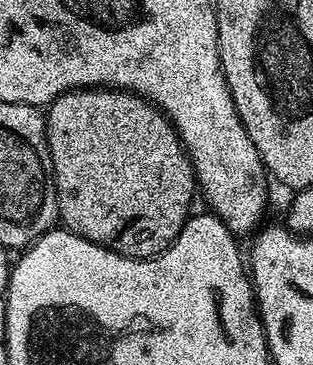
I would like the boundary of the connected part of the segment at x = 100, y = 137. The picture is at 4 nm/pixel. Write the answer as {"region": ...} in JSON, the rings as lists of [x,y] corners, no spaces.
{"region":[[[81,87],[77,91],[63,93],[54,103],[48,104],[44,117],[45,136],[47,145],[51,149],[53,176],[57,186],[57,214],[64,230],[132,259],[153,259],[156,255],[163,254],[184,229],[185,220],[191,215],[189,206],[193,203],[193,191],[195,195],[198,190],[197,177],[193,173],[193,162],[189,159],[185,146],[182,145],[176,129],[173,128],[164,111],[152,106],[148,99],[134,95],[131,91],[118,91],[107,87]]]}

